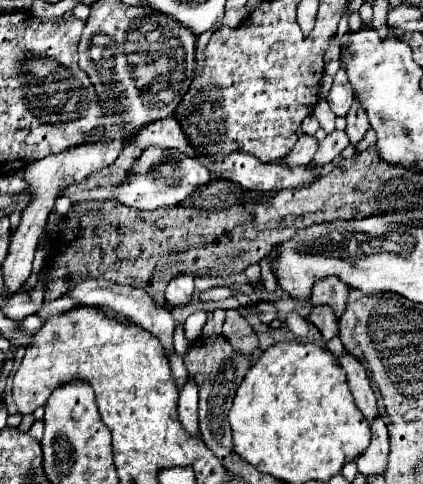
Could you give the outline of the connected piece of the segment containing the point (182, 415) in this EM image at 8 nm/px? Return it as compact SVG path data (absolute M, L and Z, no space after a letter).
M189 380L179 396L179 422L191 436L199 436L197 428L197 386Z

